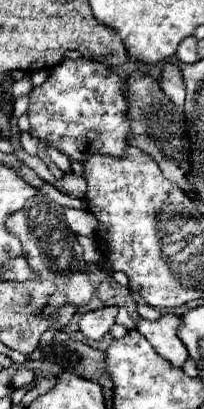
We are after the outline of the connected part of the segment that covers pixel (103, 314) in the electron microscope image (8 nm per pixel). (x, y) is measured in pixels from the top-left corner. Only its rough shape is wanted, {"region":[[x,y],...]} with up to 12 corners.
{"region":[[116,306],[82,314],[86,338],[100,340],[112,328]]}

